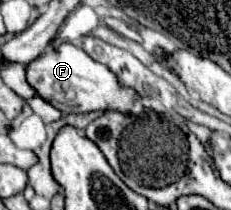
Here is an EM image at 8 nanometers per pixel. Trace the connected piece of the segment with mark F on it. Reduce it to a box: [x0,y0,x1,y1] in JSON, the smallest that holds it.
[25,43,147,117]

